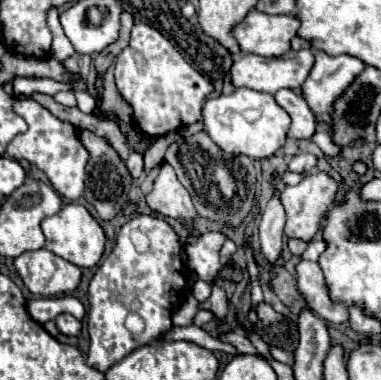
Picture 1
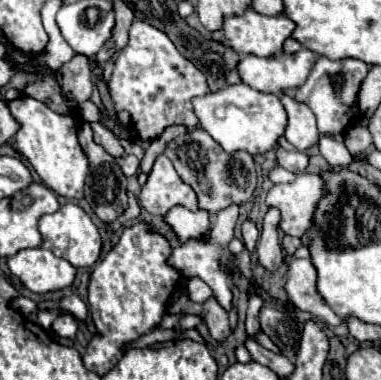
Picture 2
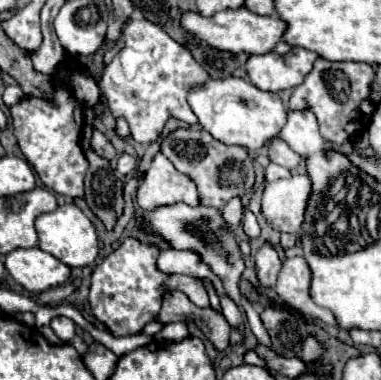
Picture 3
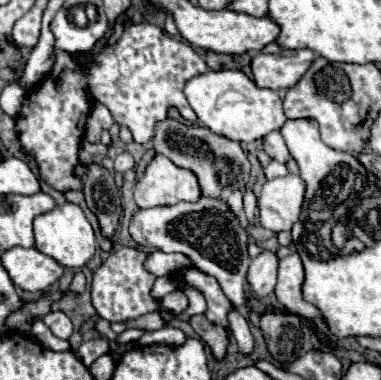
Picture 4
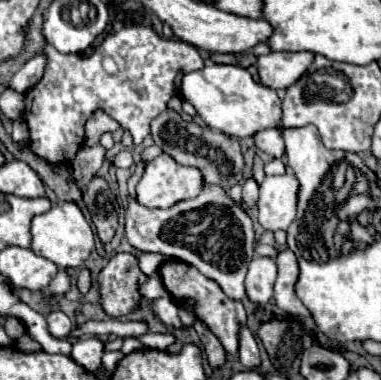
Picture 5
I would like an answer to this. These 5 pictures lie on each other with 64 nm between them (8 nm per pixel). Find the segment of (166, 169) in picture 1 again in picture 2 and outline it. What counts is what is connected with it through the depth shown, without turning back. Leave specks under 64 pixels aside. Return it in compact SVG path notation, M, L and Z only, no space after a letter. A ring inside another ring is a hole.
M158 156L154 162L150 178L140 194L140 206L158 216L164 216L174 206L184 206L192 212L198 210L194 190L180 180L166 156Z

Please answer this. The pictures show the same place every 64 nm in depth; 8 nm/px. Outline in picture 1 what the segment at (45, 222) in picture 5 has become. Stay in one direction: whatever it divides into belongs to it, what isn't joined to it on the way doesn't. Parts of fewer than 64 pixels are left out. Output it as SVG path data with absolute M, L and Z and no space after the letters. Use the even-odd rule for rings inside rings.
M66 204L58 214L48 216L42 220L42 232L46 236L46 248L58 254L60 258L80 266L80 268L92 268L100 262L106 246L106 234L100 228L100 224L94 220L94 216L82 206L82 204Z

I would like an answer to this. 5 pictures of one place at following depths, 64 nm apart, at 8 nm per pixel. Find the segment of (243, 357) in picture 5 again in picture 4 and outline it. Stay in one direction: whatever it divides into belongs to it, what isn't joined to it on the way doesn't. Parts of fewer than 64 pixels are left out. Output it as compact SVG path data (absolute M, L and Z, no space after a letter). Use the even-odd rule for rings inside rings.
M232 308L232 312L228 312L228 324L230 324L232 336L234 336L236 342L238 342L240 352L250 354L250 352L252 352L252 346L254 346L254 340L252 340L248 322L246 322L246 318L240 314L238 308Z

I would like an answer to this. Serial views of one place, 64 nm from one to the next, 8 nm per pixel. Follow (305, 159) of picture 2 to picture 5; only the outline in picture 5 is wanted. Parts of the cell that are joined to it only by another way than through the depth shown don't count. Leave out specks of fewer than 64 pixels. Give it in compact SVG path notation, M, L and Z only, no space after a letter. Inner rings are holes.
M276 128L258 132L258 134L254 136L254 140L256 140L256 146L258 146L262 152L266 152L268 156L272 156L272 158L282 158L284 152L286 152L286 148L284 148L284 138L282 138L280 130L276 130Z

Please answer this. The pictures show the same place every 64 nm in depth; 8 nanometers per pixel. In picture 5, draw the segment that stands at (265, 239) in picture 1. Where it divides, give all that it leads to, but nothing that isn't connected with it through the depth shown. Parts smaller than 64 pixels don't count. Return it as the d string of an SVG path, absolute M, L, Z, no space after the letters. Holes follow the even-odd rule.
M254 258L246 274L246 294L248 298L262 306L272 298L276 282L276 262L274 258Z

